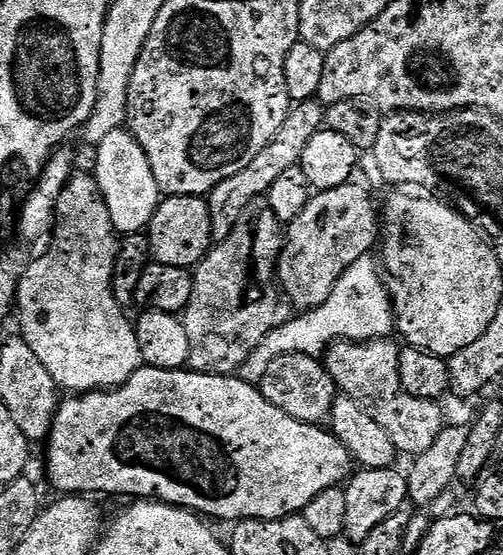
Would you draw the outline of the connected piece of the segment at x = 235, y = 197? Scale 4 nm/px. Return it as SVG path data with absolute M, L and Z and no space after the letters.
M318 101L298 103L289 112L285 124L277 128L277 136L273 136L273 140L269 140L265 148L261 148L257 160L253 160L249 168L241 168L241 172L229 176L229 180L221 180L221 184L217 184L217 188L213 188L211 193L206 195L212 243L225 240L225 236L233 232L241 212L245 212L247 205L267 191L288 168L299 165L301 152L305 152L305 144L309 144L309 140L313 140L315 133L324 129L324 126L325 110Z

